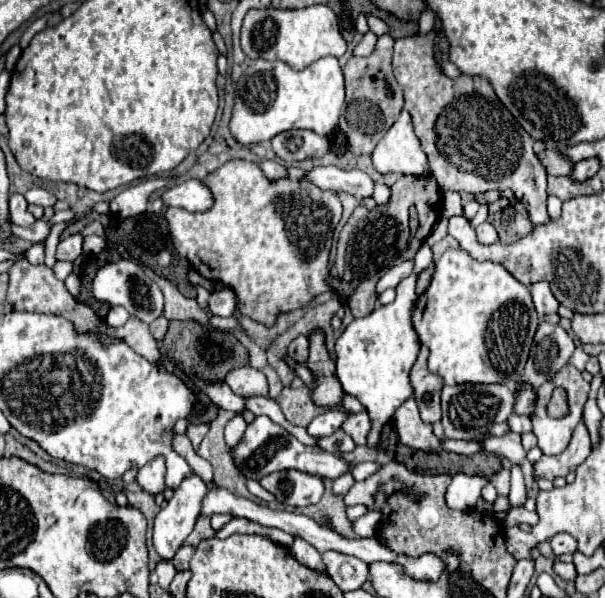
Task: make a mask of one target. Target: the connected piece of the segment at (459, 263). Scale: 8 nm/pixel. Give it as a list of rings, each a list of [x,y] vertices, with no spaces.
[[[449,248],[437,262],[435,262],[435,268],[433,268],[433,278],[431,278],[431,284],[429,288],[417,298],[415,302],[415,310],[413,310],[413,328],[419,336],[419,342],[423,346],[429,348],[429,370],[437,376],[441,376],[445,380],[445,384],[453,386],[453,384],[505,384],[509,388],[513,388],[517,384],[517,380],[521,378],[521,372],[525,368],[525,362],[527,362],[527,356],[529,356],[529,348],[531,348],[531,342],[533,342],[533,334],[539,326],[539,318],[537,318],[537,312],[535,312],[535,306],[531,302],[531,294],[529,294],[529,288],[525,284],[521,284],[519,280],[515,280],[501,264],[495,264],[491,260],[487,262],[479,262],[475,258],[471,258],[465,250],[461,248]]]

